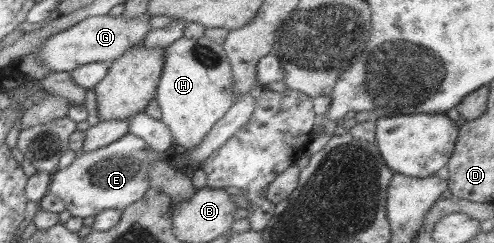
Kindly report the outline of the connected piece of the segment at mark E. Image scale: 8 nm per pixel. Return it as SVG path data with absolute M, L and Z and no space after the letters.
M127 133L95 151L77 153L67 168L50 175L48 192L62 200L71 217L95 216L109 208L123 210L147 192L150 187L147 178L149 163L161 159L139 136Z

